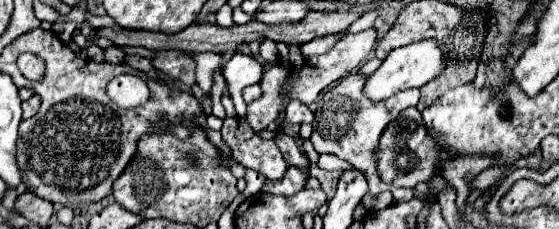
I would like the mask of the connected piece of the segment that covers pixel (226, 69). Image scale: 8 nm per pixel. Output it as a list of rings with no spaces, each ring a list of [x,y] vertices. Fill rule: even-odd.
[[[236,51],[228,63],[222,65],[222,75],[226,79],[226,85],[228,85],[228,93],[236,105],[236,113],[240,117],[246,115],[246,103],[242,99],[242,89],[246,85],[252,85],[252,83],[258,83],[260,77],[262,77],[262,65],[250,57],[250,55],[244,55],[240,51]]]

